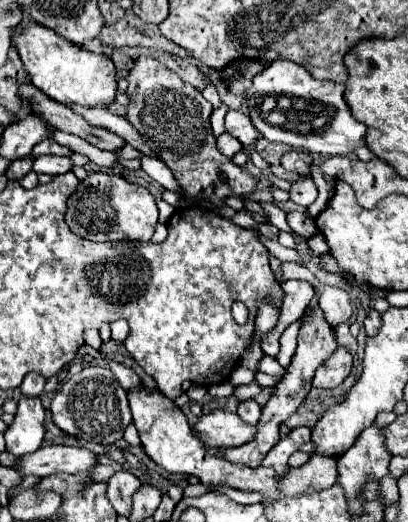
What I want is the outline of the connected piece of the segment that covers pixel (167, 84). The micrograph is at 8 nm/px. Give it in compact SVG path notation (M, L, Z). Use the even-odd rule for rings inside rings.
M149 56L135 60L127 80L129 104L125 118L141 134L145 144L171 168L183 196L215 198L215 206L225 206L225 198L247 196L257 190L257 178L217 150L209 122L213 106L197 88Z

